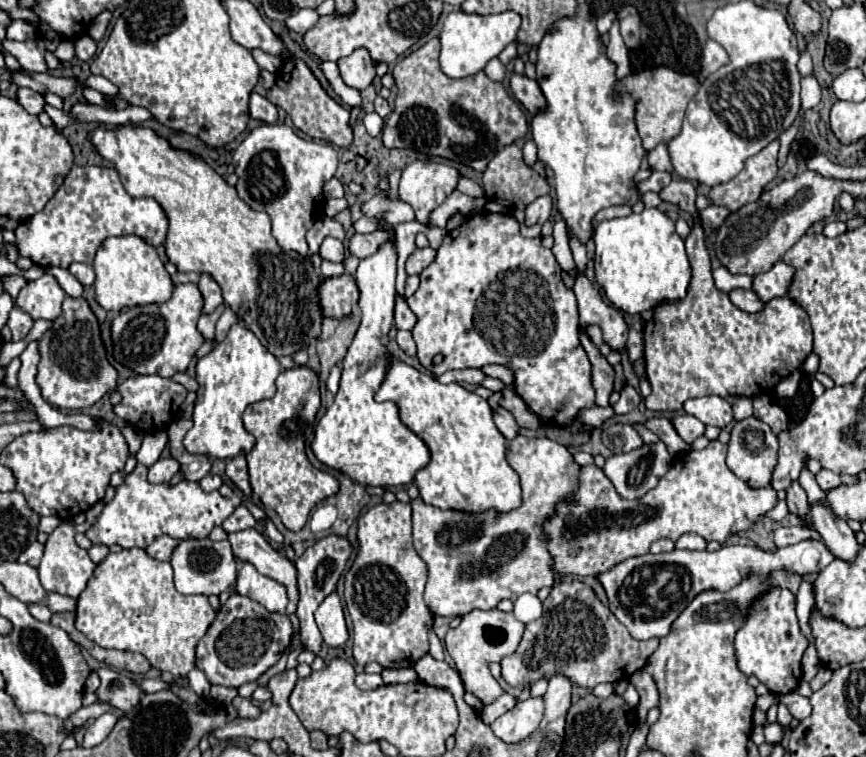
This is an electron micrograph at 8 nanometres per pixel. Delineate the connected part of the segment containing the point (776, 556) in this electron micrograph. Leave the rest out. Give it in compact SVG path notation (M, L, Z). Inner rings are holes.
M800 541L798 545L790 545L776 551L764 551L754 545L722 545L718 551L680 551L674 549L670 553L658 555L642 555L634 559L626 559L618 563L614 569L600 573L598 579L604 585L610 601L610 611L616 615L620 623L626 625L634 639L650 639L664 637L670 631L672 621L690 605L690 601L706 591L730 591L734 585L742 583L742 579L750 573L770 575L778 569L788 573L808 575L822 571L830 559L830 549L826 549L824 541Z

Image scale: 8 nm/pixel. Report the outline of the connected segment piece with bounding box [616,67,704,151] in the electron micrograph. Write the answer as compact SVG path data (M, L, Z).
M670 67L646 69L646 71L634 73L632 77L626 77L620 81L620 85L616 87L616 97L620 97L622 93L630 93L638 99L636 125L638 125L638 133L642 137L646 151L654 149L658 143L670 141L672 137L676 137L680 133L686 105L692 101L694 93L698 91L698 85L702 85L702 81L704 81L704 77L700 73L698 75L684 75L684 73L678 73Z

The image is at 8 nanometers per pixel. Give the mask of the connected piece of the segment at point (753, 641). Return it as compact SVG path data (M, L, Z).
M774 585L774 589L768 589L762 597L754 599L744 625L734 637L734 655L738 669L744 675L758 677L758 681L776 695L786 695L798 687L802 677L800 659L808 647L808 639L798 627L794 605L796 595L786 587Z

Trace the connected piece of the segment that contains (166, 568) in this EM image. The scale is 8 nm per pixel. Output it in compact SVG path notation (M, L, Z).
M144 549L110 553L78 597L76 629L104 649L142 653L158 671L186 675L196 667L196 643L204 637L216 611L206 595L182 595L172 581L172 565L156 561Z

